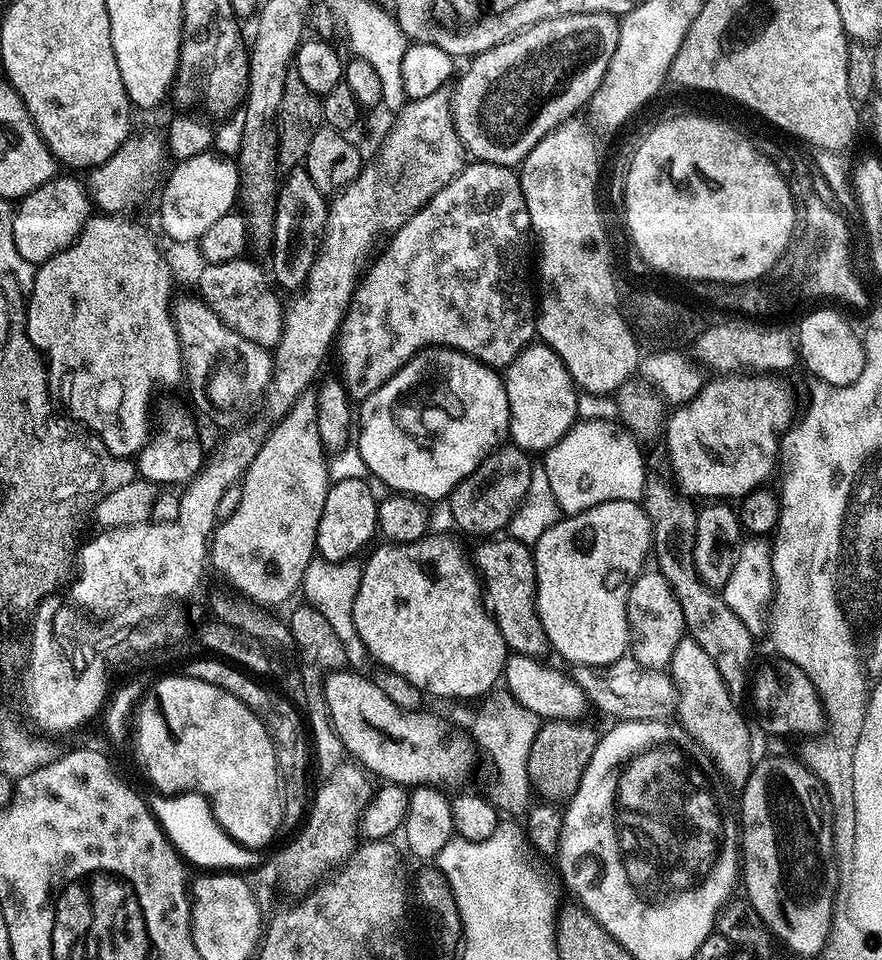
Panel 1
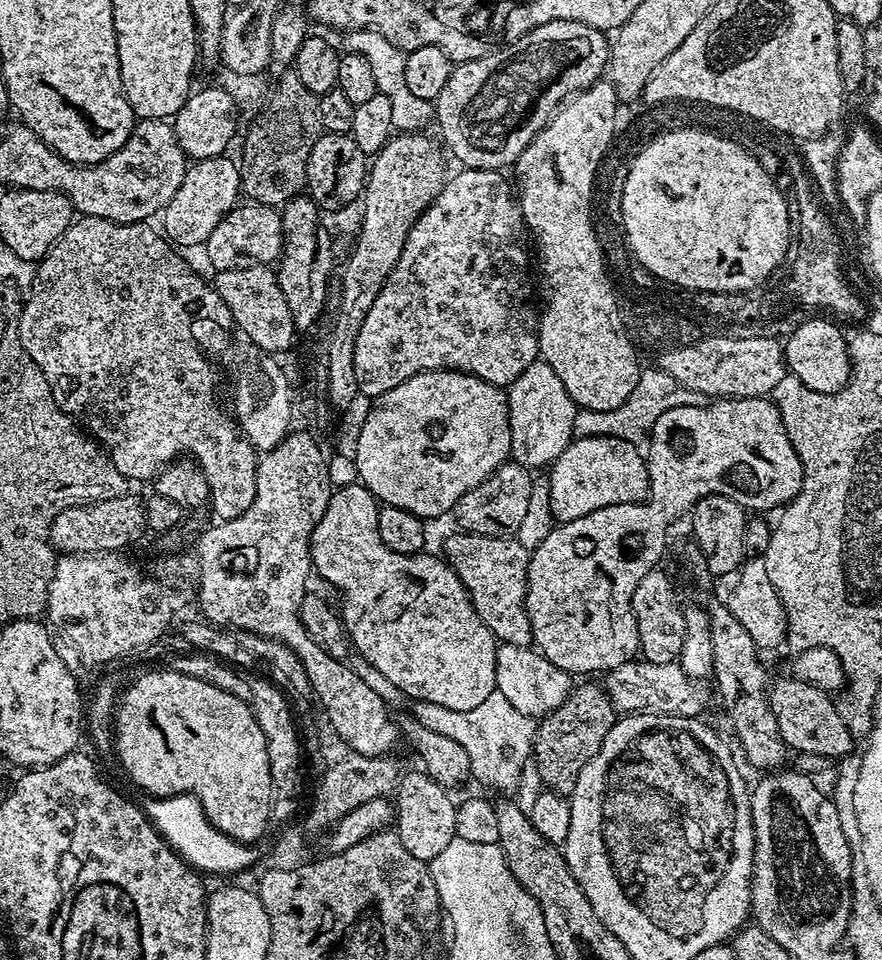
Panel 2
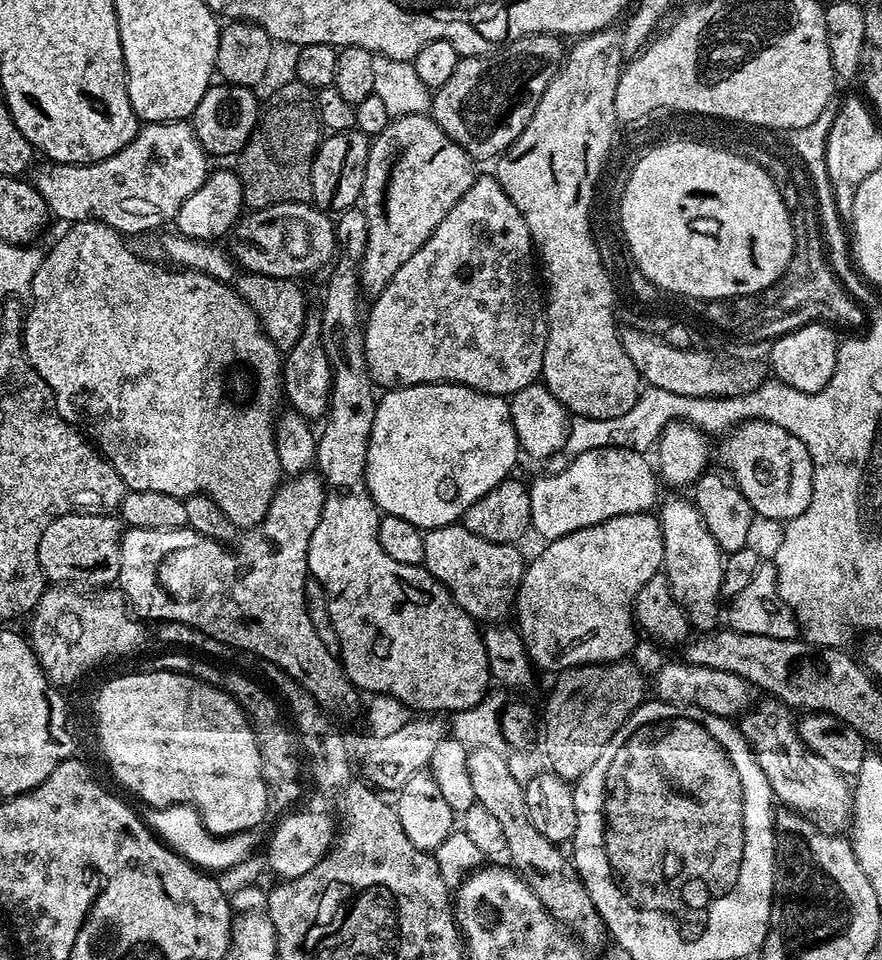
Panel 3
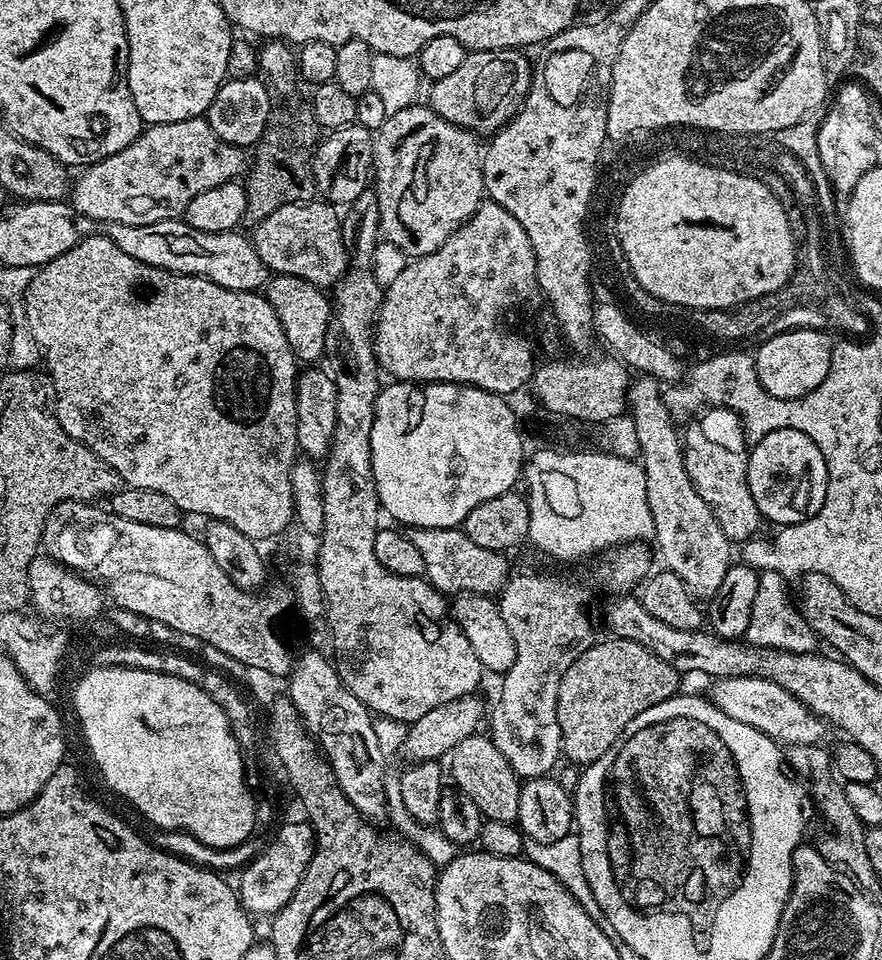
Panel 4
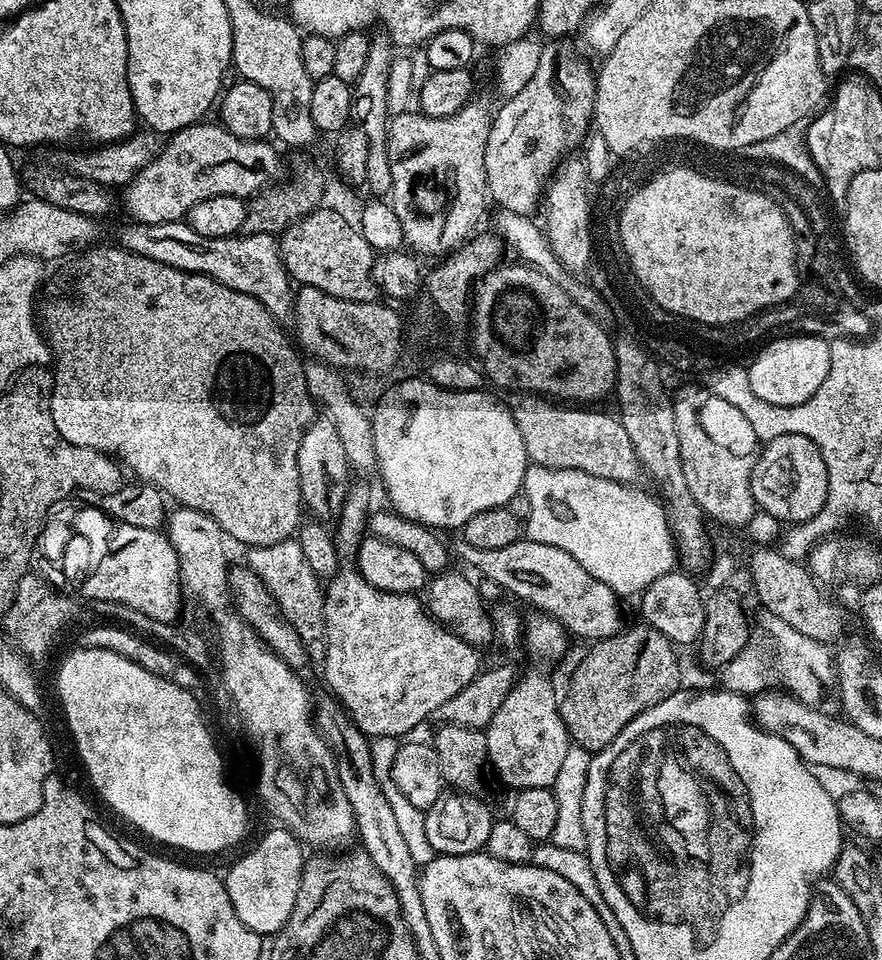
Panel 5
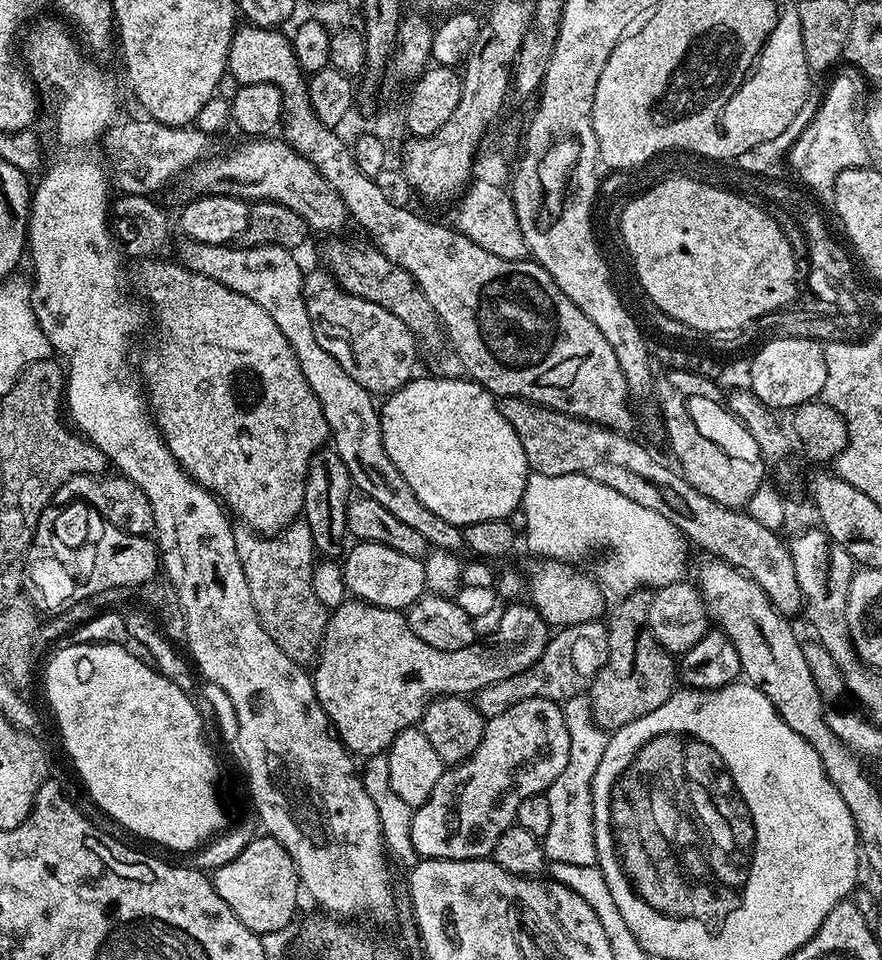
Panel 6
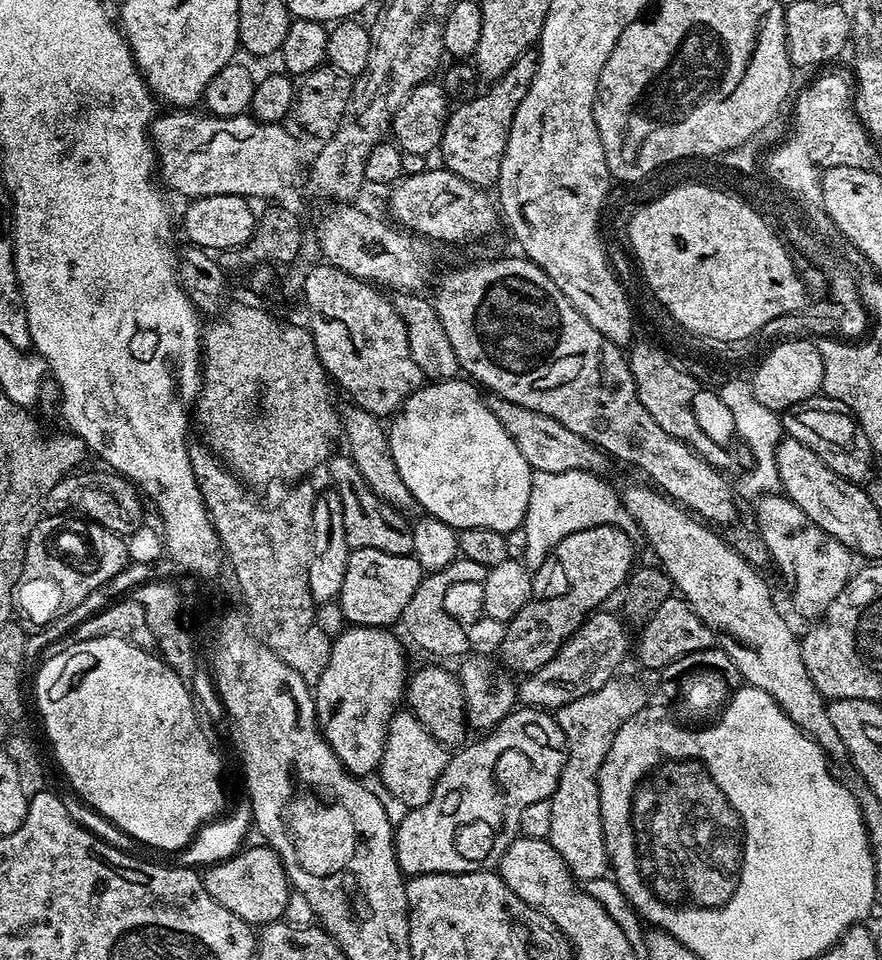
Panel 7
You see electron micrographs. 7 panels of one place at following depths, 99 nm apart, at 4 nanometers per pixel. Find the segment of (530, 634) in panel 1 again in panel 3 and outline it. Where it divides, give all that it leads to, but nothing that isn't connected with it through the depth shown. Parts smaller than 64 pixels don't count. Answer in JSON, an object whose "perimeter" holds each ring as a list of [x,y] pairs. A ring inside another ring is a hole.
{"perimeter":[[[457,522],[455,524],[447,524],[441,528],[429,528],[424,532],[424,545],[426,546],[426,554],[424,555],[423,567],[427,568],[429,574],[435,578],[438,582],[442,582],[442,586],[456,599],[456,605],[458,605],[467,616],[472,617],[477,622],[500,622],[504,615],[513,611],[516,603],[516,595],[520,593],[520,583],[524,577],[524,569],[526,567],[526,561],[524,556],[519,552],[519,547],[516,544],[503,544],[502,542],[490,542],[486,538],[478,538],[478,534],[470,534],[470,530],[464,528],[463,523]]]}

